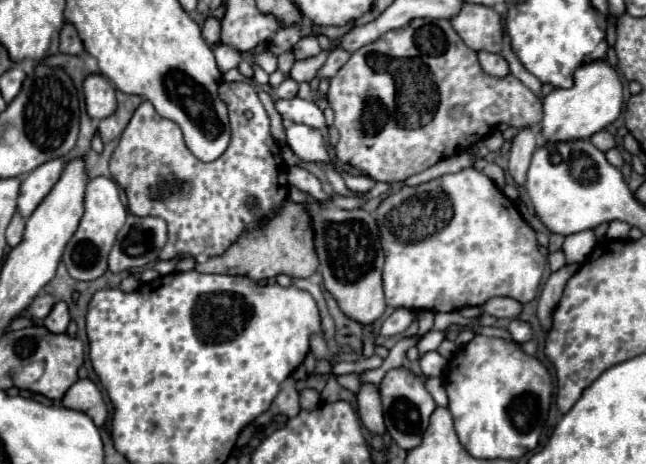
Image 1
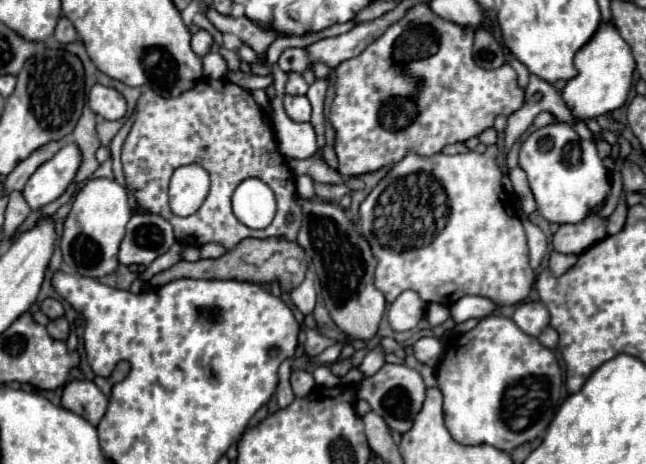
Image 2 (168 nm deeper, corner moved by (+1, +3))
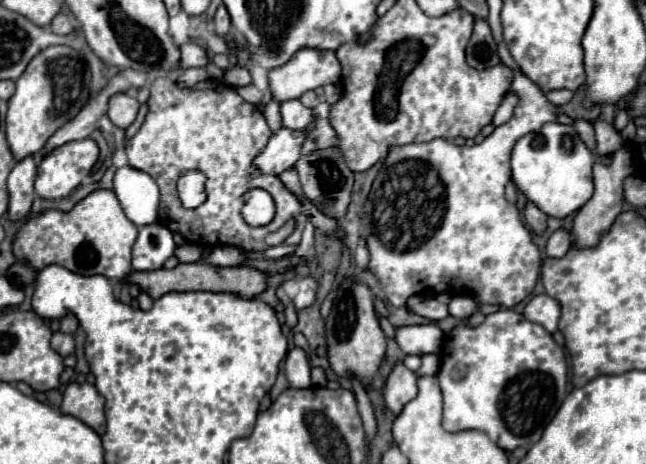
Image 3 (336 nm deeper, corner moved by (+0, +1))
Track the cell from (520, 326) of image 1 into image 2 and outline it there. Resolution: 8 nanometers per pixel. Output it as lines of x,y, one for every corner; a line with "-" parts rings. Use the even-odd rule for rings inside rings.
524,302
524,304
516,306
512,320
526,334
538,336
550,324
550,314
548,314
548,308
542,302

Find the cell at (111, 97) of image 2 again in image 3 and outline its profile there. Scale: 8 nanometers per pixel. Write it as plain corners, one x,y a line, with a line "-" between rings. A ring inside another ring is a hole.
115,94
109,100
107,116
115,126
127,128
135,120
137,110
139,110
139,104
131,94

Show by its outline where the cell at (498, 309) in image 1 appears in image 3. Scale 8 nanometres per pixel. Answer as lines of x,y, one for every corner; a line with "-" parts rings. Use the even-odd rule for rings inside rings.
457,296
449,302
449,314
457,320
467,320
473,312
477,312
477,302
467,296

